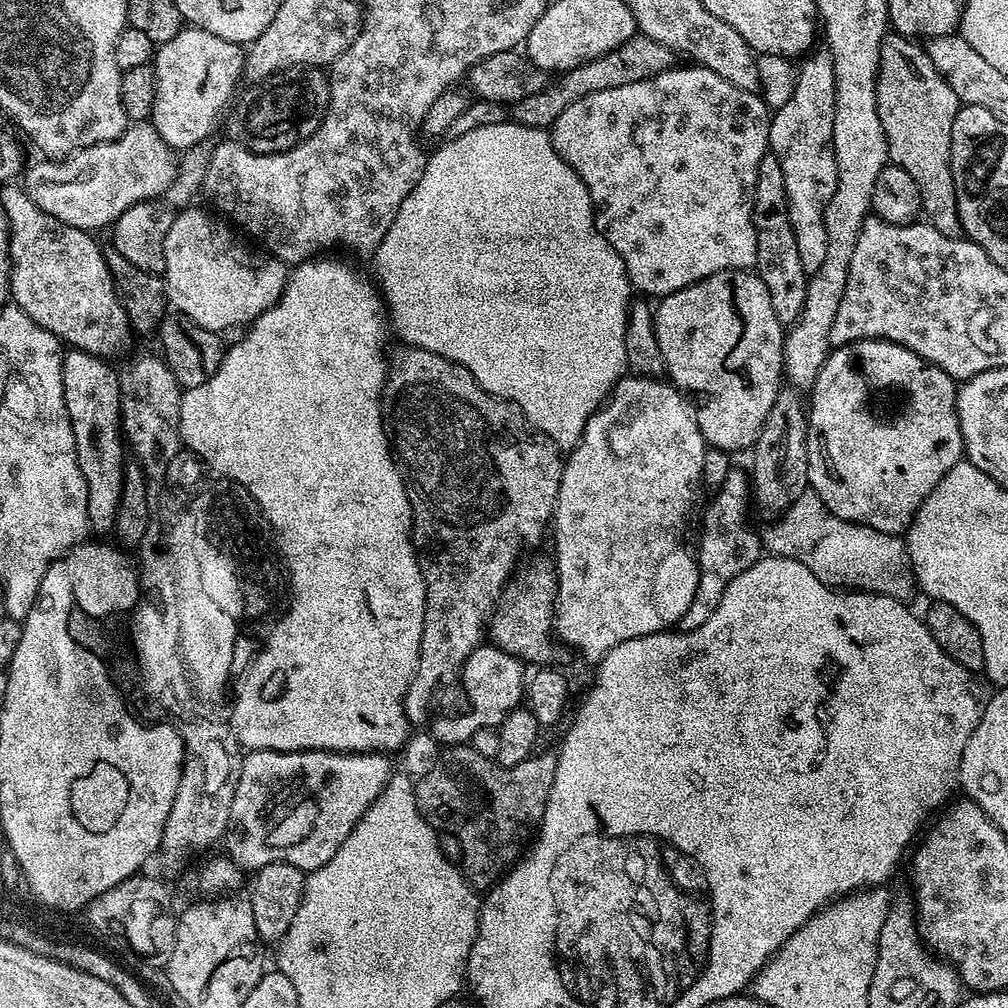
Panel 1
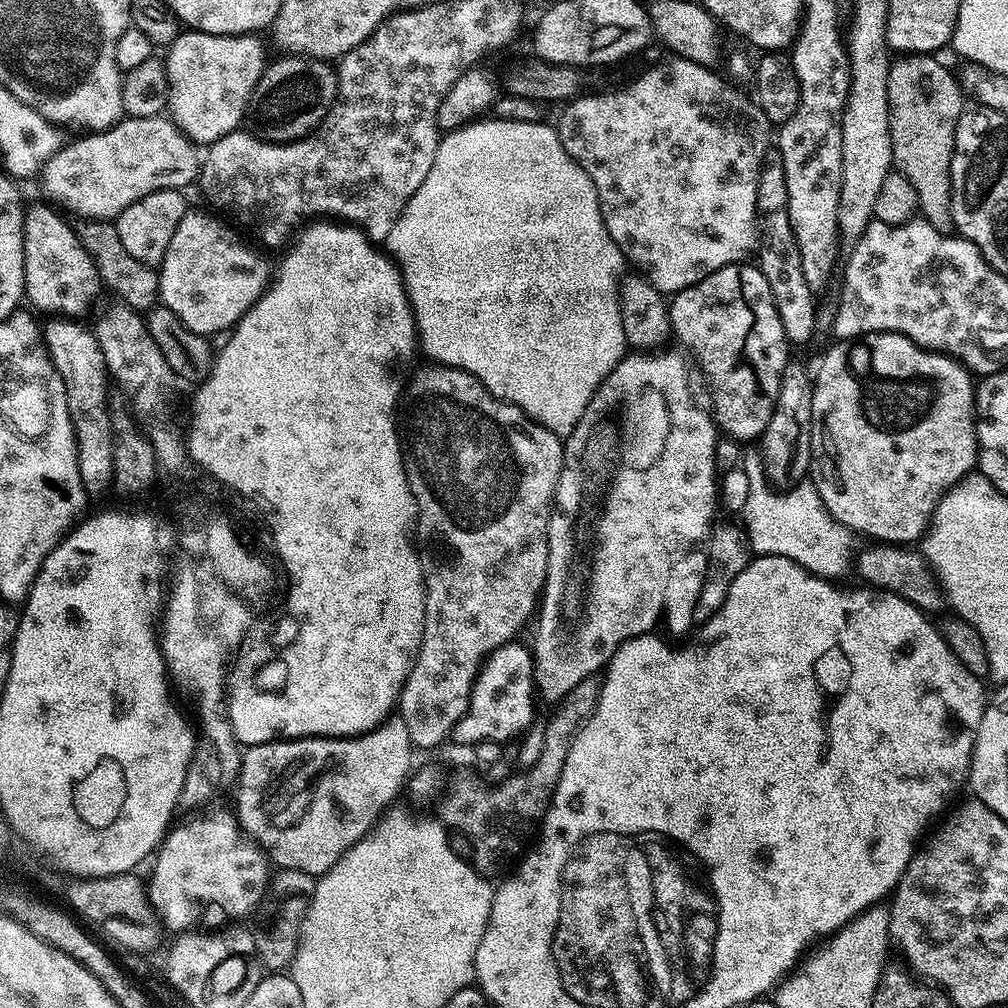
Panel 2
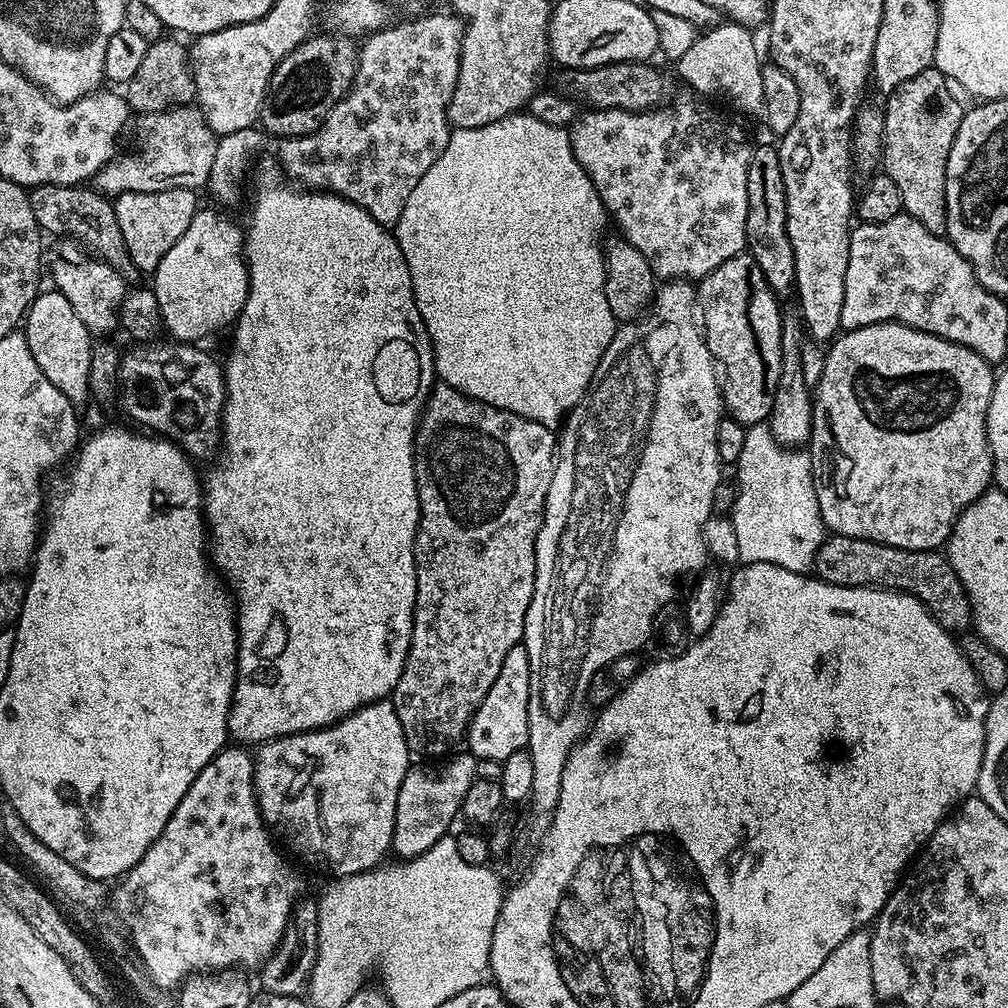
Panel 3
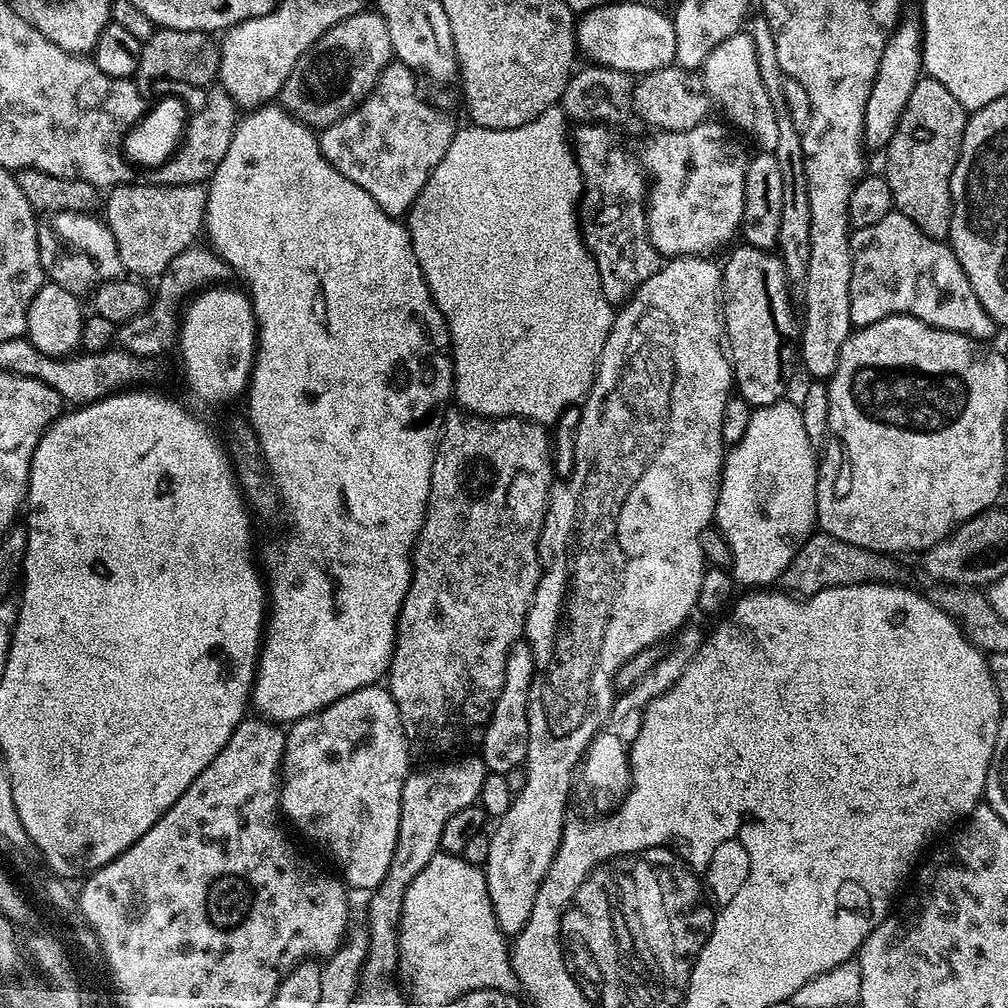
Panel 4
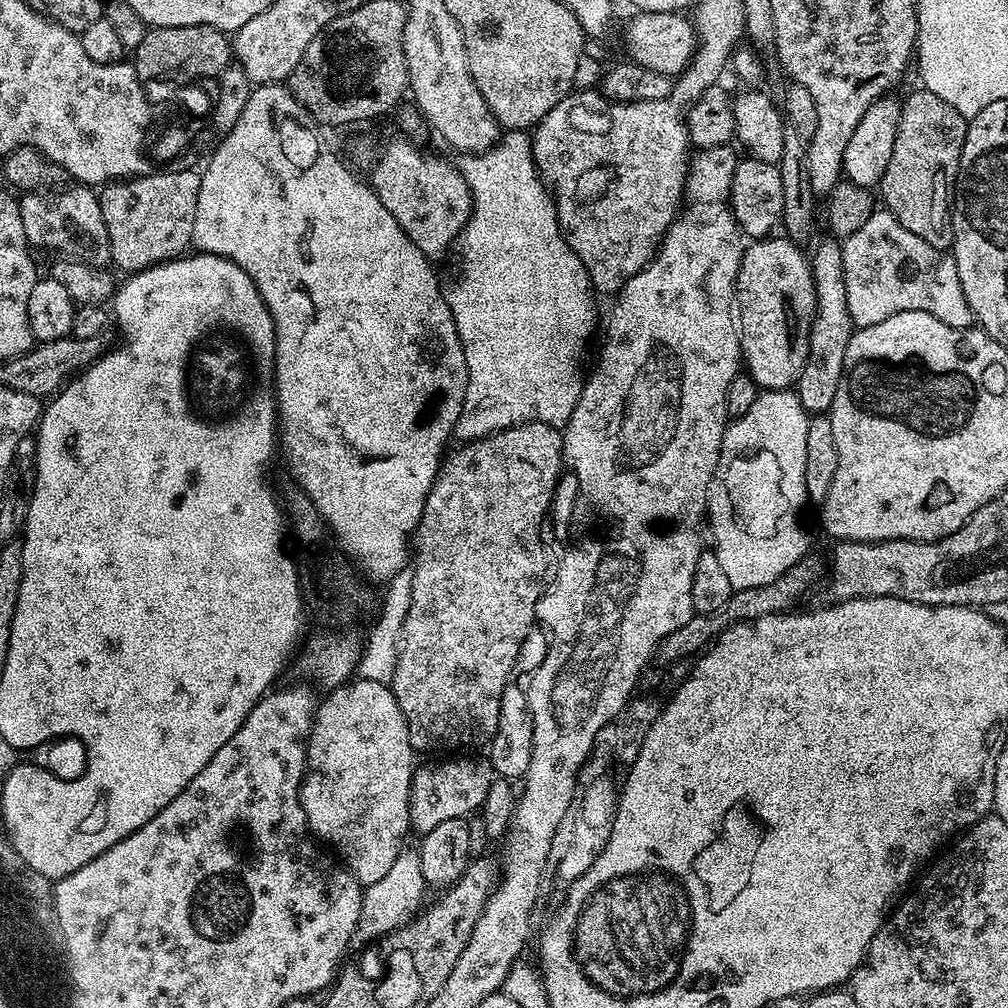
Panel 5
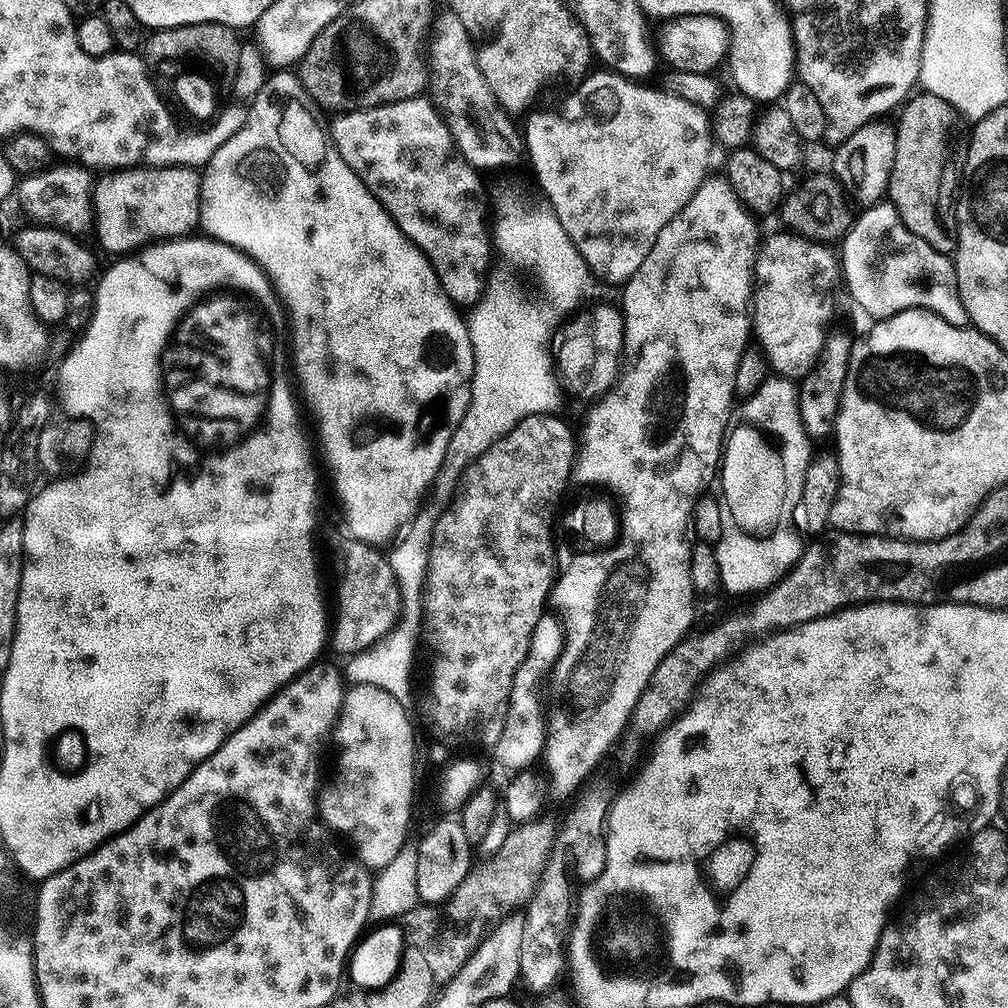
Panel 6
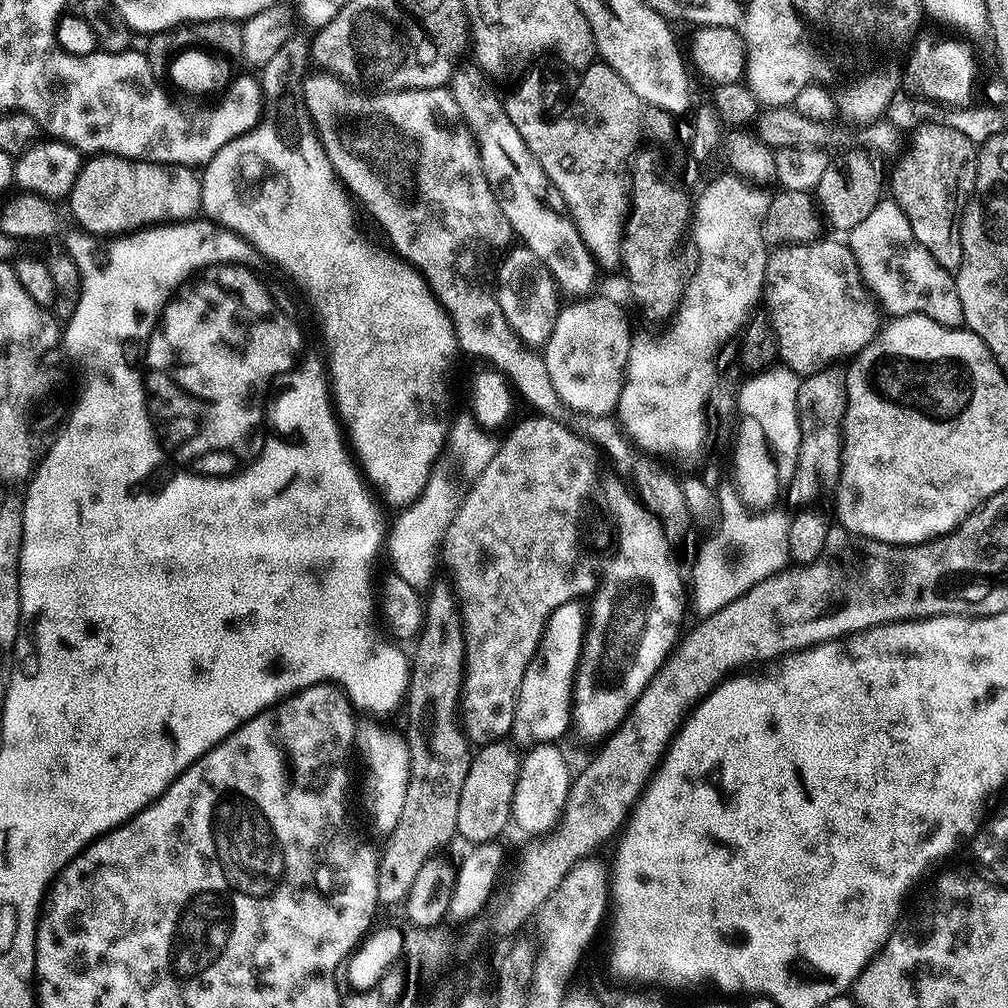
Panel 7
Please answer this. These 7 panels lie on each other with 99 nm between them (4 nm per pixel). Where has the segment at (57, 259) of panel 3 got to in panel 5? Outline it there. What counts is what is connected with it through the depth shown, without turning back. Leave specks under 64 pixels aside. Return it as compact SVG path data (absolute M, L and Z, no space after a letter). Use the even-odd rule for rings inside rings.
M79 182L71 186L73 188L60 186L55 190L23 193L19 197L22 230L26 230L26 238L33 249L45 248L48 252L56 252L52 254L89 264L91 268L107 269L112 251L99 195L91 187Z

